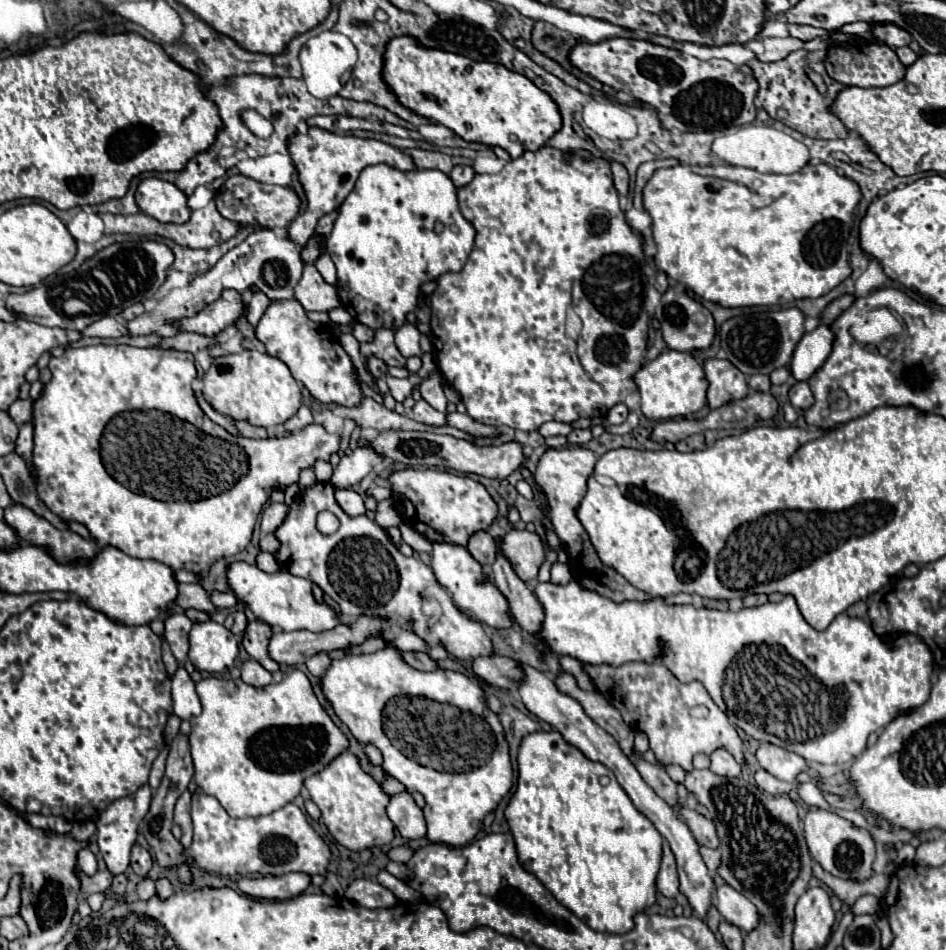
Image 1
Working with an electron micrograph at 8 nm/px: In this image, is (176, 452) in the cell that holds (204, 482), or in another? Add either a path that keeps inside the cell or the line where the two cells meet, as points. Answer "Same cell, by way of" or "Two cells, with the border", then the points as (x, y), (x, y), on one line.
Same cell, by way of (194, 463)

